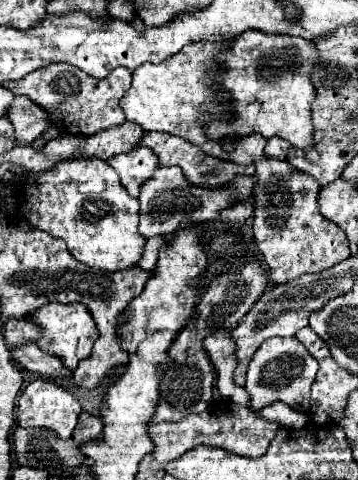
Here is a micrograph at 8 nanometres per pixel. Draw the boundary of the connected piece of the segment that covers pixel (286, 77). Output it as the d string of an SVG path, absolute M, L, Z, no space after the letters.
M243 31L237 39L233 39L231 51L219 55L219 61L221 61L219 85L231 95L235 117L231 121L211 121L207 127L207 135L211 139L219 139L231 133L239 137L261 133L263 137L283 137L293 147L299 147L299 149L313 147L311 103L317 91L311 83L311 73L313 73L313 67L319 63L317 47L313 43L293 35L265 35L261 31Z

